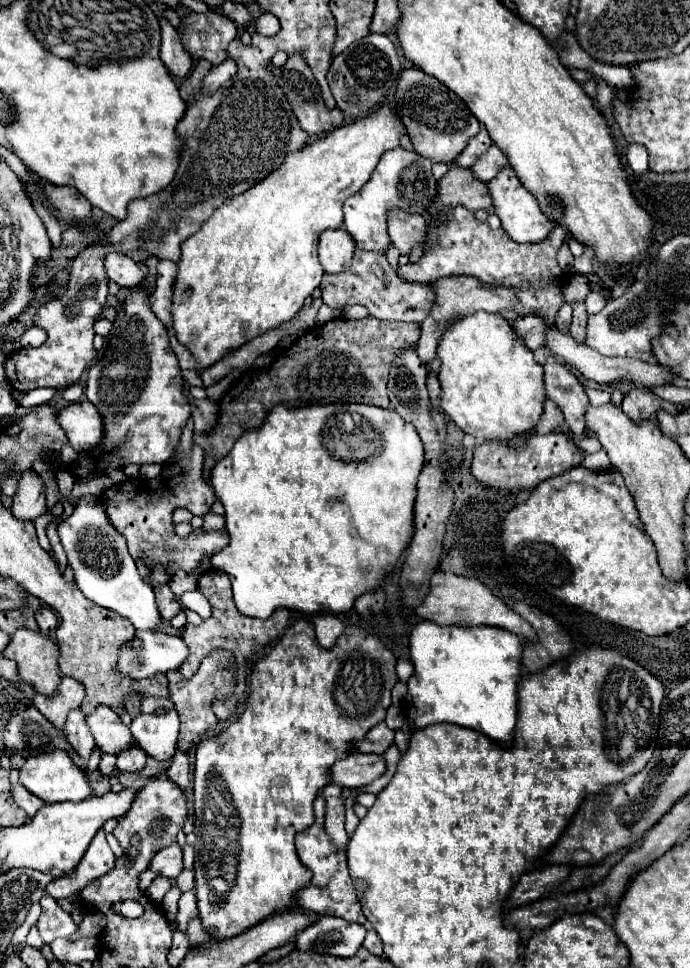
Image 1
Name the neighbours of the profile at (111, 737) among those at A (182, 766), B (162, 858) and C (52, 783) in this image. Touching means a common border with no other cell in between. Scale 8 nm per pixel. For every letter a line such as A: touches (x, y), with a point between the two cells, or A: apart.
A: apart
B: apart
C: apart

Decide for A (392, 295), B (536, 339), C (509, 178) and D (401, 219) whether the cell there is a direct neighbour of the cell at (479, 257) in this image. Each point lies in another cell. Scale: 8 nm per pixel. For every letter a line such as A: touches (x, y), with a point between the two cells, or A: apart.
A: touches (408, 281)
B: touches (537, 316)
C: touches (526, 242)
D: touches (426, 239)

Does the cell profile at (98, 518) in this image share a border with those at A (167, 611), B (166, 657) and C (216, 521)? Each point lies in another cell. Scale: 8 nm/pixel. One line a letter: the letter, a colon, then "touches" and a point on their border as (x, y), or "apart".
A: touches (156, 604)
B: touches (146, 630)
C: apart

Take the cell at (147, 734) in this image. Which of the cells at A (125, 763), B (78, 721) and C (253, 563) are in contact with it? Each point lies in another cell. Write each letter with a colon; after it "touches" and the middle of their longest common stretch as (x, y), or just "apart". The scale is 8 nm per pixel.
A: touches (142, 749)
B: apart
C: apart

